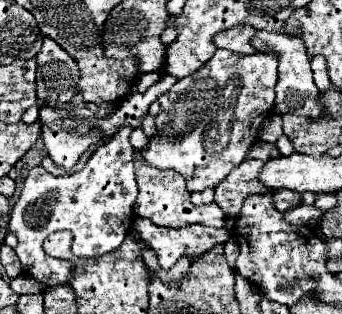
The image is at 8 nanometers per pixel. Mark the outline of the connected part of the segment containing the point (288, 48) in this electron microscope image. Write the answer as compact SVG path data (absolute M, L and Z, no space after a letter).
M257 31L253 37L253 43L257 45L259 51L273 51L277 55L279 81L277 81L277 99L275 99L275 111L281 115L285 111L293 111L295 115L309 115L311 119L317 119L321 115L321 103L317 103L319 89L313 81L313 71L309 65L309 55L307 47L301 37L289 37L281 33L267 33L267 31Z

